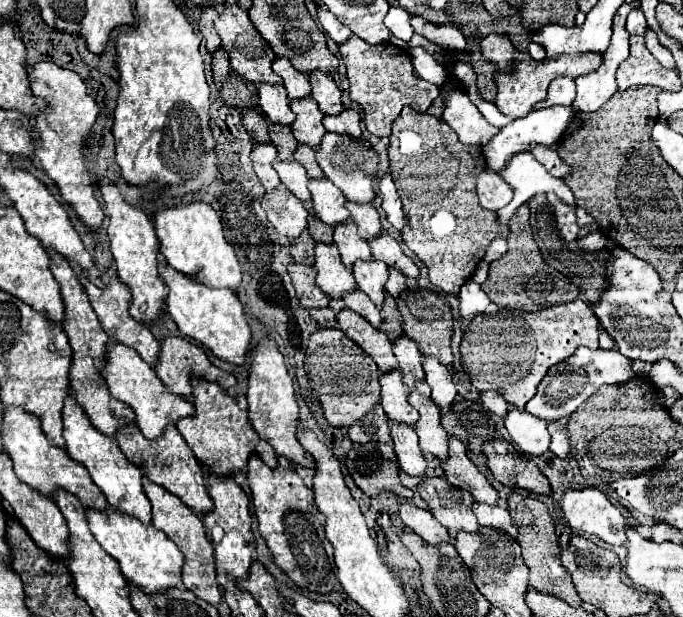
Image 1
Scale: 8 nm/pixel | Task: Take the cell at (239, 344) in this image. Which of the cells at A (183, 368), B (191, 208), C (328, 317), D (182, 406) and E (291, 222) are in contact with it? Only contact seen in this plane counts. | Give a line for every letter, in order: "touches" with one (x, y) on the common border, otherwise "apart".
A: touches (187, 337)
B: touches (196, 279)
C: apart
D: apart
E: apart

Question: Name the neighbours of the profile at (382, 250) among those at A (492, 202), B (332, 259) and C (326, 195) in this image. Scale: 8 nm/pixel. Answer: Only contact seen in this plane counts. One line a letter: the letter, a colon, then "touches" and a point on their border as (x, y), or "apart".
A: apart
B: apart
C: apart

